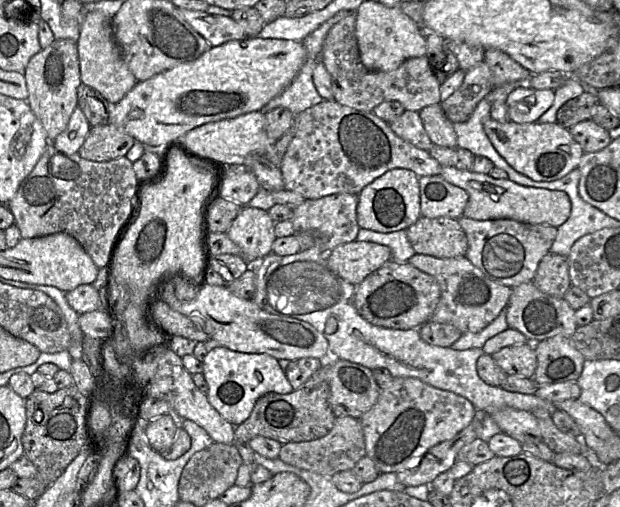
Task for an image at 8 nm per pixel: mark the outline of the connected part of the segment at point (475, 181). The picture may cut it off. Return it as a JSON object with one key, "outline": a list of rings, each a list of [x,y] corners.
{"outline":[[[443,166],[440,176],[468,193],[463,216],[470,219],[512,219],[558,228],[567,221],[571,213],[571,201],[564,191],[522,186],[509,179],[495,179],[489,174],[461,170],[455,166]]]}

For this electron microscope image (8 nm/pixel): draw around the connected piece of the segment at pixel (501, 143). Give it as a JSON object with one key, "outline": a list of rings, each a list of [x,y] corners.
{"outline":[[[492,118],[483,122],[483,128],[497,152],[517,172],[534,181],[558,180],[578,168],[584,154],[569,129],[558,123],[500,123]]]}

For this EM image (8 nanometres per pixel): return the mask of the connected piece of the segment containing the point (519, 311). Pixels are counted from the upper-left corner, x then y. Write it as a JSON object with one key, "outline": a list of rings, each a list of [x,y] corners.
{"outline":[[[532,282],[512,288],[505,310],[508,328],[521,332],[531,344],[557,335],[571,337],[578,327],[575,310],[563,298],[542,293]]]}

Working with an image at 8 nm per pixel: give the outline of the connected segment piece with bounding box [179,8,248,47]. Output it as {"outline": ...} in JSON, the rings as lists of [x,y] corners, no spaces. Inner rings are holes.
{"outline":[[[180,8],[179,10],[181,17],[183,17],[211,47],[220,46],[233,40],[245,40],[248,38],[243,26],[231,17]]]}

